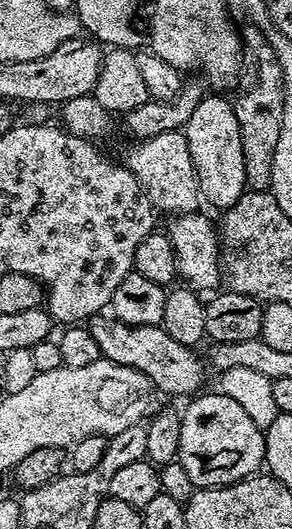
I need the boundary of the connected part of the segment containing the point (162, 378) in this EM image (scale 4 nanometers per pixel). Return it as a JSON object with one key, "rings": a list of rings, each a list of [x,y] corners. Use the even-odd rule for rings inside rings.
{"rings":[[[97,315],[87,322],[86,328],[94,335],[94,343],[98,343],[103,360],[142,371],[142,375],[146,375],[146,379],[159,392],[161,389],[164,393],[173,393],[176,397],[185,396],[184,398],[201,392],[205,362],[196,358],[193,348],[170,339],[168,332],[159,324],[134,326],[119,321],[112,315]]]}

